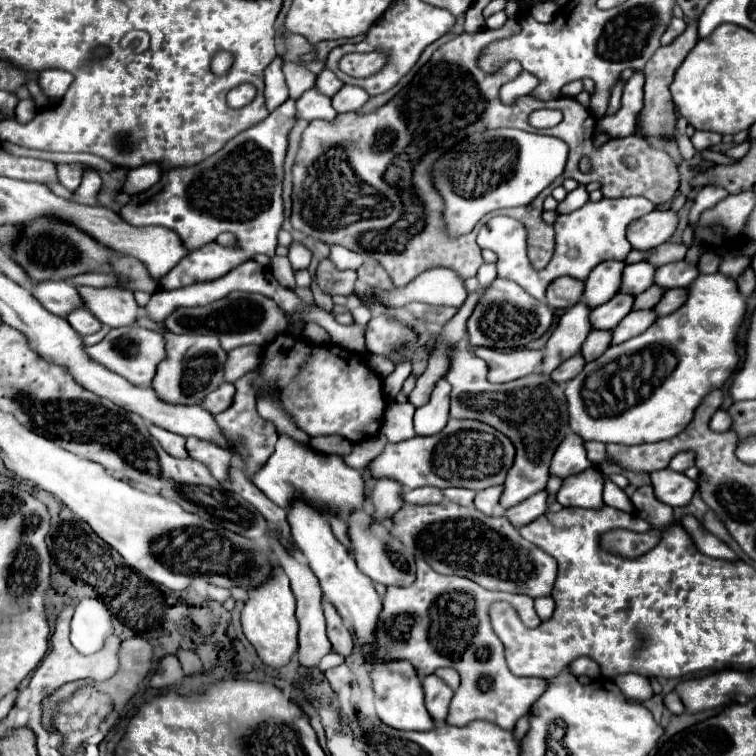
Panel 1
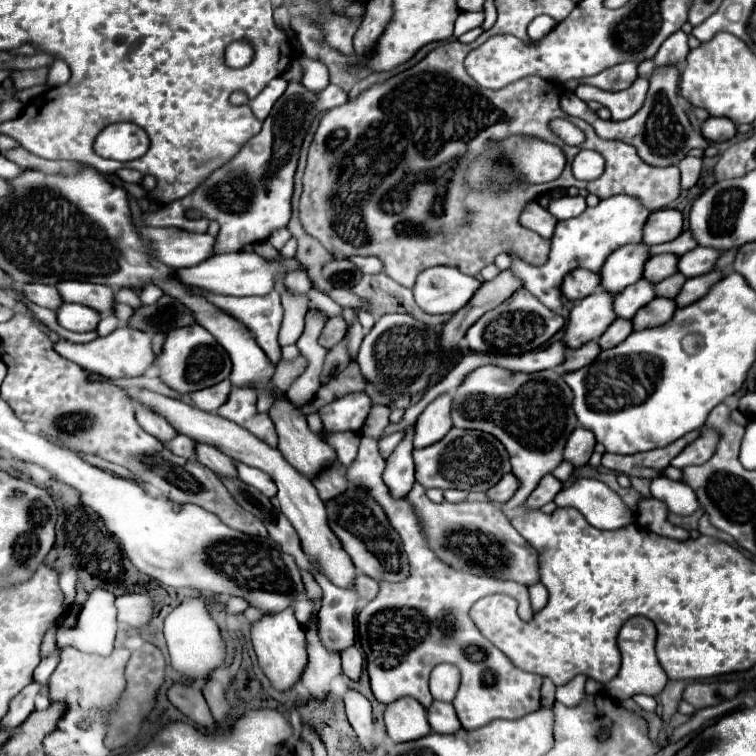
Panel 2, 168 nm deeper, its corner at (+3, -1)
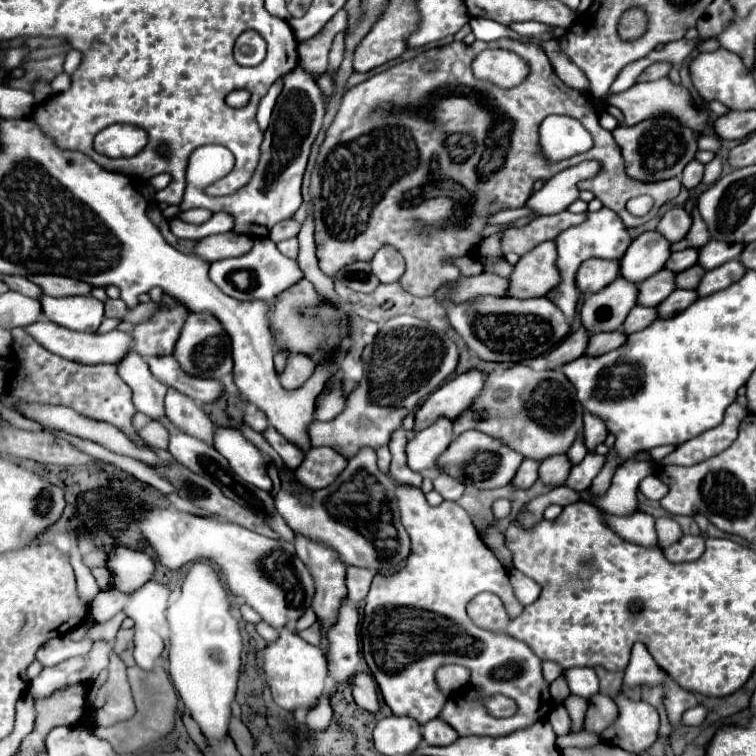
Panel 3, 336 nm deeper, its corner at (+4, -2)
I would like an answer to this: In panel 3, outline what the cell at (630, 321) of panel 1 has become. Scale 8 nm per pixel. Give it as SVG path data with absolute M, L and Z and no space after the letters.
M684 289L672 291L672 293L656 307L658 319L668 319L668 317L672 317L672 315L684 311L684 309L686 309L692 301L696 301L696 299L698 299L696 291L684 291Z

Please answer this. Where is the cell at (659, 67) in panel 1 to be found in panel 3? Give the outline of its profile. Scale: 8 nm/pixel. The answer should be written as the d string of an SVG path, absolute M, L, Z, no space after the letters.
M668 115L650 117L632 127L618 125L612 131L612 135L622 149L628 175L640 181L660 181L660 179L678 177L682 169L696 157L696 151L698 151L698 145L696 145L698 139L694 131Z

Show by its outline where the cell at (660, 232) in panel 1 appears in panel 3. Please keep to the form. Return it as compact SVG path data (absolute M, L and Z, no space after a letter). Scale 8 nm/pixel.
M672 207L664 213L664 217L660 219L656 231L662 237L666 237L670 243L674 243L674 241L684 239L690 225L692 225L692 217L682 207Z

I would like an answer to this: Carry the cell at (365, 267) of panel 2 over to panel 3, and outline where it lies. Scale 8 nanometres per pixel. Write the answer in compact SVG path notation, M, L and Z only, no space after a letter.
M382 247L370 261L372 273L382 281L382 283L392 283L398 281L400 275L404 273L404 259L394 247Z

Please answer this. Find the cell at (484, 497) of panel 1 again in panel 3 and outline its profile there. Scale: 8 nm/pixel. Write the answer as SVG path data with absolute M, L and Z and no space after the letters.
M524 459L522 465L518 467L518 471L516 471L516 475L514 475L514 479L512 479L510 485L514 485L516 489L528 489L528 487L532 487L536 483L536 479L538 479L538 467L540 465L532 463L532 459Z

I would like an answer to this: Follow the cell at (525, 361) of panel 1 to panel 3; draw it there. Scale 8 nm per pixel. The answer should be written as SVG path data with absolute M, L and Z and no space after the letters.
M580 327L578 331L570 333L560 345L556 345L548 355L546 355L546 363L548 367L562 367L564 363L570 363L574 359L578 359L580 355L584 355L584 347L588 345L588 333L584 331L584 327Z

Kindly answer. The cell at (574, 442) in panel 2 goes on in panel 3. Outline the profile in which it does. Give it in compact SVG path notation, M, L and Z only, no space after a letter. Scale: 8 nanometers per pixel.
M584 413L584 429L582 429L582 435L584 435L584 445L588 451L594 451L596 445L600 445L608 431L604 427L604 423L600 423L600 419L594 419L594 415L588 415Z

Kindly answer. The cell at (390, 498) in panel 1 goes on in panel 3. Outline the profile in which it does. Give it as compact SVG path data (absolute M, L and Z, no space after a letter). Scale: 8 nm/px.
M470 369L468 373L462 373L456 379L444 383L416 411L414 429L408 435L412 437L424 427L432 425L440 415L446 415L450 419L460 415L460 411L464 411L464 407L468 407L468 403L472 403L472 399L480 393L482 383L484 373L480 373L478 369Z

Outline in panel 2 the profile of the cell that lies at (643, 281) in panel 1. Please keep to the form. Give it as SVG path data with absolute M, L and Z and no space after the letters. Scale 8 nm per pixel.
M661 254L661 256L653 256L649 260L649 264L645 264L645 278L649 278L651 282L661 282L665 278L669 278L671 274L677 272L677 254Z

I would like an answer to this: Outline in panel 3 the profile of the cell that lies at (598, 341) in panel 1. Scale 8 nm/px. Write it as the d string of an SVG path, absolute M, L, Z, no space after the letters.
M634 307L634 309L628 313L626 321L622 323L620 331L622 331L624 335L642 331L642 329L648 327L654 319L656 319L656 309L654 309L654 307Z

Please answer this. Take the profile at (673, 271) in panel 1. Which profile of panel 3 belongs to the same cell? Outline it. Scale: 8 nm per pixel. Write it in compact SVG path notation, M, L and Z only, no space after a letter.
M708 241L700 253L698 253L698 265L706 271L712 267L720 267L726 261L732 261L740 255L744 245L740 243L720 243L720 241Z

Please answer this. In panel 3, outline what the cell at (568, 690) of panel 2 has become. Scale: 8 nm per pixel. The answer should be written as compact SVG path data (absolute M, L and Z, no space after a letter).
M570 695L570 697L564 699L564 707L566 707L566 711L568 711L570 717L572 717L572 733L580 731L580 729L582 729L582 723L584 723L586 709L588 709L588 701L586 701L584 697Z

